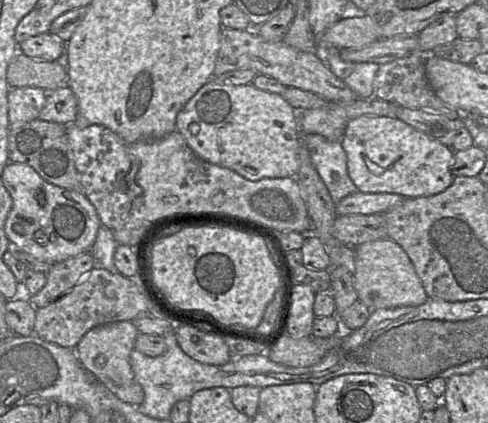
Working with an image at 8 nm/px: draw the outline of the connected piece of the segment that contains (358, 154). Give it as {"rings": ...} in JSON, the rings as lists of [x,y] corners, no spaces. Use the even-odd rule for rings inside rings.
{"rings":[[[360,116],[349,120],[341,145],[347,155],[349,177],[362,193],[432,196],[454,180],[450,167],[455,151],[397,118]]]}

